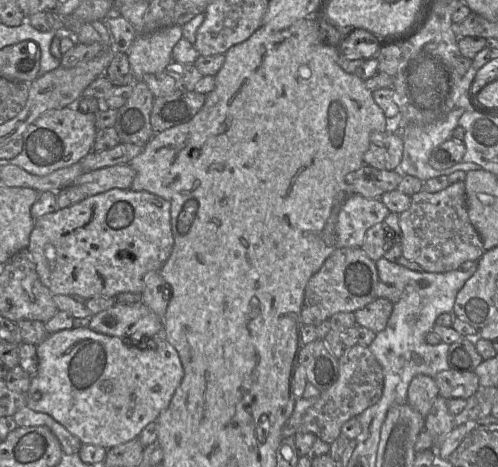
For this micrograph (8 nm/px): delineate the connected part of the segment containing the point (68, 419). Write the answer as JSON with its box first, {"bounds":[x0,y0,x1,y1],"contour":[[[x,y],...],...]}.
{"bounds":[26,327,184,450],"contour":[[[74,327],[49,334],[37,345],[38,370],[26,393],[26,406],[50,415],[83,444],[108,450],[138,438],[141,431],[169,406],[184,370],[178,352],[163,335],[137,342],[127,340],[95,332],[89,327]]]}

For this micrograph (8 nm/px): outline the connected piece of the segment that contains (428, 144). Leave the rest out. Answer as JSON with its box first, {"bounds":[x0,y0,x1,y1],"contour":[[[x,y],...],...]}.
{"bounds":[398,108,482,182],"contour":[[[455,108],[431,125],[405,125],[402,128],[403,155],[398,171],[402,175],[411,175],[424,182],[442,175],[448,176],[456,171],[468,172],[482,169],[481,166],[472,162],[459,162],[445,169],[434,169],[428,162],[431,152],[444,141],[451,139],[452,131],[459,126],[459,118],[464,111],[463,108]]]}

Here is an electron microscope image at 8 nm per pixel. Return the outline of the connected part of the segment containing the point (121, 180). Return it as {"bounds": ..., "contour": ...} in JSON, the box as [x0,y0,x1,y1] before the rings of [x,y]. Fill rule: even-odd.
{"bounds":[72,164,134,197],"contour":[[[122,164],[84,172],[72,185],[90,197],[111,189],[129,189],[134,178],[131,165]]]}

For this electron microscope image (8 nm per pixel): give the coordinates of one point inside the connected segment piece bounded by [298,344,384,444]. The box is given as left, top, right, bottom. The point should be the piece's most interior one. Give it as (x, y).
(360, 384)

